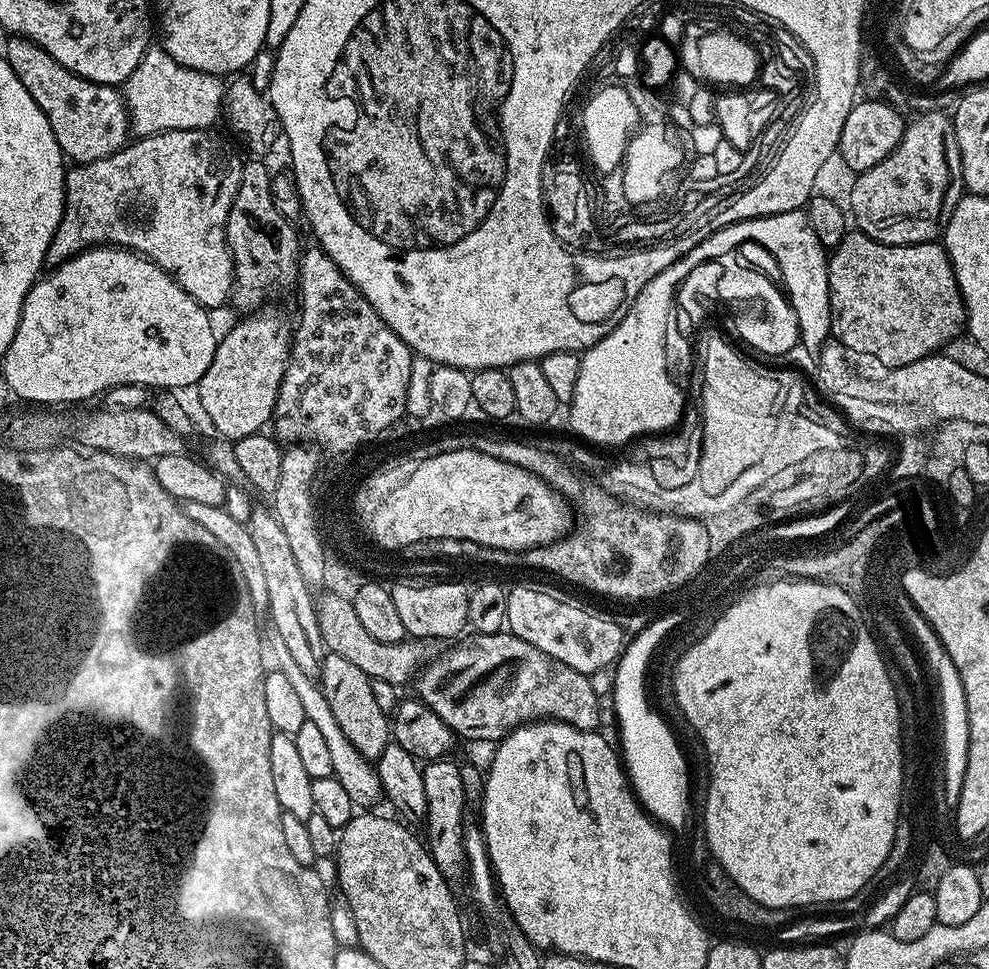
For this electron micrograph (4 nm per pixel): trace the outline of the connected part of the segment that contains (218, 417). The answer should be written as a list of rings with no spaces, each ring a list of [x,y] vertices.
[[[252,314],[247,318],[241,319],[244,320],[241,324],[236,324],[232,329],[229,330],[228,333],[221,335],[219,337],[218,343],[216,345],[216,349],[214,350],[214,358],[210,362],[210,366],[206,370],[206,374],[202,374],[202,378],[200,379],[198,385],[198,391],[200,391],[200,408],[202,411],[208,415],[208,420],[210,423],[216,427],[215,435],[217,437],[231,440],[233,442],[237,440],[241,440],[242,438],[246,438],[250,434],[254,434],[255,432],[261,431],[265,425],[271,421],[272,411],[276,409],[276,399],[278,398],[278,390],[282,386],[282,378],[284,377],[284,371],[286,370],[286,366],[288,365],[288,357],[290,355],[290,332],[284,329],[284,324],[279,320],[276,316],[260,316],[264,314]]]

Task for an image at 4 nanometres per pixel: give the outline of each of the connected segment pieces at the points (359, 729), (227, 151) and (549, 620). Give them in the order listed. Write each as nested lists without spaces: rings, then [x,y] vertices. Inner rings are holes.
[[[331,654],[323,657],[318,673],[318,684],[323,689],[326,699],[329,700],[330,708],[334,712],[334,717],[341,724],[345,731],[346,738],[353,744],[362,756],[368,761],[379,761],[383,750],[390,743],[390,724],[385,719],[386,712],[379,708],[375,702],[375,696],[366,685],[369,678],[358,670],[346,658],[338,658]],[[384,718],[384,720],[380,720]],[[375,720],[380,720],[375,724]]]
[[[206,128],[159,132],[153,136],[142,136],[133,139],[131,142],[125,144],[120,151],[115,152],[114,155],[107,156],[106,158],[98,158],[98,162],[76,164],[75,166],[69,167],[64,178],[64,209],[62,210],[62,222],[50,242],[47,263],[52,266],[63,264],[64,261],[70,259],[71,256],[77,256],[80,252],[85,252],[88,248],[97,246],[119,246],[133,250],[142,250],[143,255],[155,259],[156,265],[159,266],[163,272],[173,273],[178,282],[178,286],[182,286],[182,290],[186,290],[186,294],[190,294],[190,298],[197,300],[204,308],[215,310],[215,308],[222,307],[223,304],[227,305],[232,294],[236,267],[232,261],[232,251],[228,249],[226,222],[230,214],[230,206],[238,194],[242,160],[236,157],[235,150],[232,149],[222,137],[215,136],[214,133],[215,131]],[[139,212],[144,212],[144,224],[140,220],[131,220],[131,218],[128,217],[136,216]]]
[[[528,584],[509,587],[506,614],[506,628],[513,636],[522,638],[522,642],[530,642],[530,646],[542,650],[542,654],[570,666],[570,670],[578,670],[586,677],[603,668],[612,668],[626,647],[626,633],[611,615],[599,616],[544,588],[531,588]]]

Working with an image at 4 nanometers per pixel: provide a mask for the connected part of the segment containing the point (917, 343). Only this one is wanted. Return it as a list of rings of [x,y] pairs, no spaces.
[[[850,230],[838,242],[836,248],[831,249],[828,256],[828,285],[830,286],[830,314],[832,315],[831,335],[842,343],[849,353],[861,352],[864,356],[873,356],[885,369],[901,368],[910,362],[918,362],[918,358],[939,353],[950,341],[957,339],[965,331],[966,313],[964,299],[960,293],[958,282],[954,278],[954,266],[946,254],[943,243],[929,242],[926,244],[883,244],[870,238],[859,230]]]

